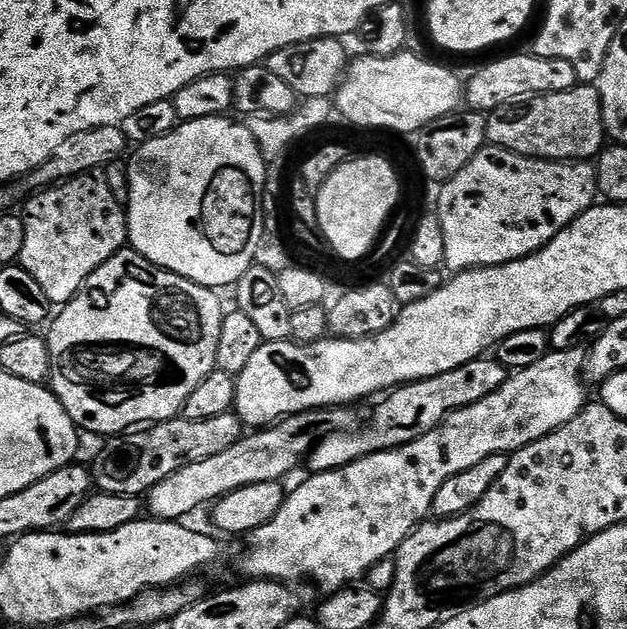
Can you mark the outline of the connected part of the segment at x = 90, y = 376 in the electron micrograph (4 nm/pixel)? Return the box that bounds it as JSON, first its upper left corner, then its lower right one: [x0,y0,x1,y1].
[44,248,224,436]

